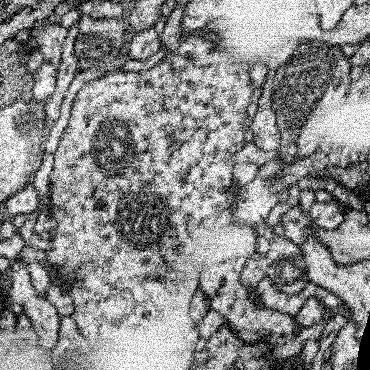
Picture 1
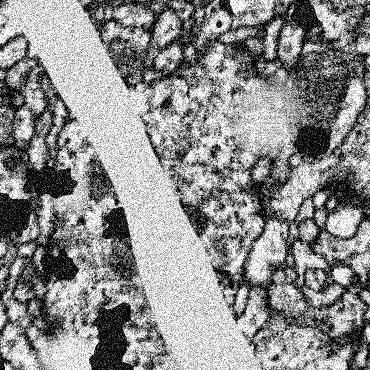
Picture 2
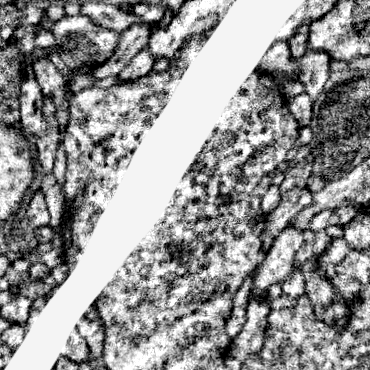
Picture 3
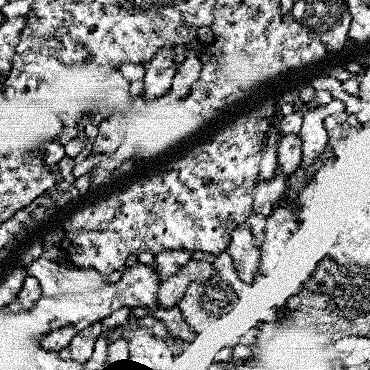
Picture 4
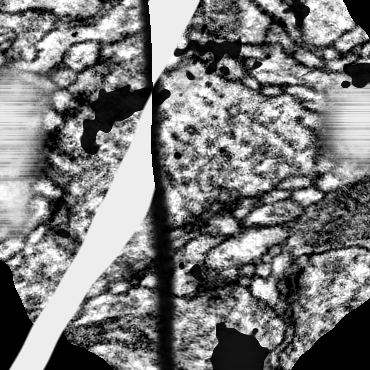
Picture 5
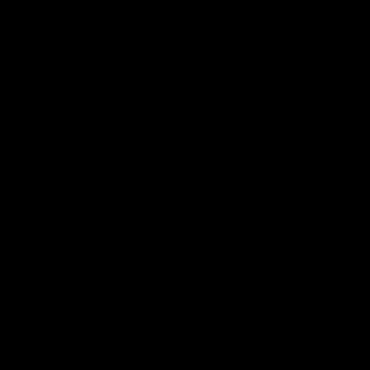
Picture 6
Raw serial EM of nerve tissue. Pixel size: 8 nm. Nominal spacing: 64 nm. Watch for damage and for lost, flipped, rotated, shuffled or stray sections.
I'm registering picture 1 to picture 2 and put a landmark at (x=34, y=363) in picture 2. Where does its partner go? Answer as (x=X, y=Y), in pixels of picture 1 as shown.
(x=47, y=319)

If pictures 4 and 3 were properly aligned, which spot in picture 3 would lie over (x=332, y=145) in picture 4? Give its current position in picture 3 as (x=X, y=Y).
(x=0, y=222)

